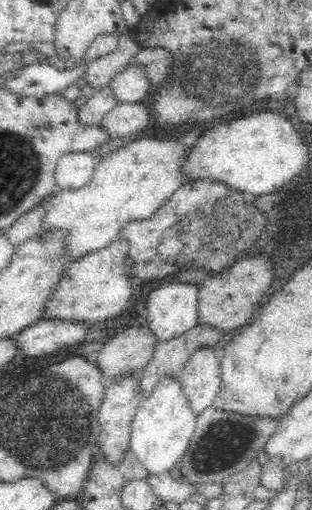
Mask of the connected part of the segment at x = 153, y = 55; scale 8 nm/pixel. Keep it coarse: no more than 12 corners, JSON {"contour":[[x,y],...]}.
{"contour":[[142,49],[129,67],[145,70],[151,85],[162,86],[171,61],[163,49]]}

